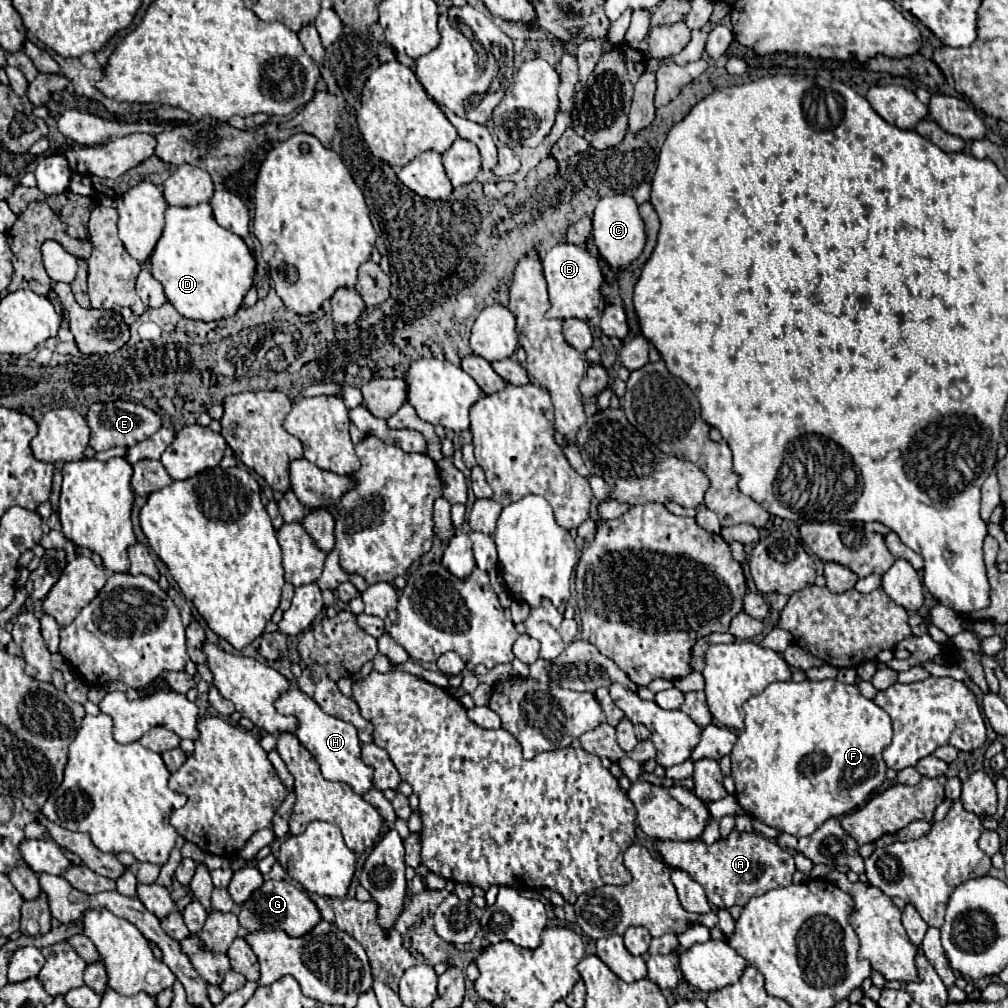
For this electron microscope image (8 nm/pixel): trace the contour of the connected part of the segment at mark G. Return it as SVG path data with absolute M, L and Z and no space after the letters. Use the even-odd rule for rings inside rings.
M264 881L264 885L254 891L254 895L242 905L242 911L238 915L240 925L246 931L256 929L284 929L290 937L302 937L306 931L310 931L322 917L316 905L310 901L310 897L298 889L294 883L288 881Z

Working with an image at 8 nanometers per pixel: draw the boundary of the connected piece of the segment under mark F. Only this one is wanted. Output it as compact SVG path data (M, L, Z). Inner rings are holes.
M836 679L818 683L770 683L760 695L744 703L744 713L746 727L730 753L736 801L750 817L768 827L806 837L826 819L842 817L864 807L868 797L886 781L882 751L892 743L892 719L872 699L866 699L856 685L846 685Z

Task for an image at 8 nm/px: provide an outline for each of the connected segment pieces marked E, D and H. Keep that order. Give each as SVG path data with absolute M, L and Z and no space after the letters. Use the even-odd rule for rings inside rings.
M110 401L110 403L94 403L88 409L86 415L88 427L92 429L90 435L90 447L94 451L106 451L110 447L132 447L144 439L148 439L150 435L154 435L160 425L162 419L158 413L154 413L152 409L144 407L142 403L132 403L132 401Z
M210 203L194 207L168 207L166 227L150 257L152 275L164 285L168 301L188 319L216 321L234 315L256 271L254 255L246 243L218 225Z
M290 687L288 691L284 691L276 703L274 703L276 711L282 715L292 715L298 719L298 729L294 731L294 735L300 739L300 743L314 755L314 759L320 763L320 771L328 781L342 781L348 783L358 795L366 793L372 789L372 767L368 769L364 765L364 761L360 759L360 739L356 735L356 727L336 719L332 715L326 715L318 703L306 695L304 691L300 691L298 687Z

